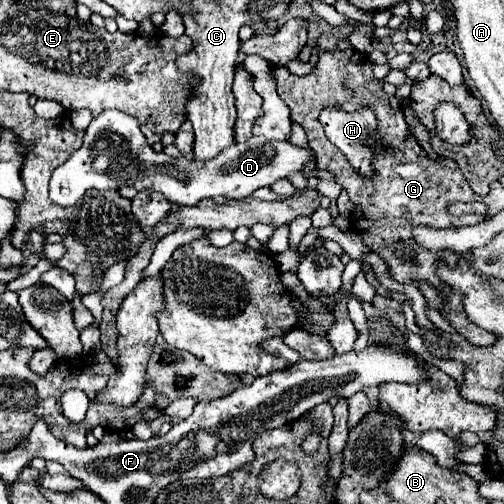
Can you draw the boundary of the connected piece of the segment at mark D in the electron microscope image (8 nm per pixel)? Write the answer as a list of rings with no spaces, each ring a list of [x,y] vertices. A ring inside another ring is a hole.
[[[106,110],[92,118],[82,148],[54,170],[50,180],[50,198],[54,204],[68,208],[78,200],[78,196],[84,196],[88,188],[108,190],[120,186],[164,192],[164,196],[168,196],[168,200],[176,206],[192,206],[202,198],[218,196],[218,192],[228,192],[228,198],[246,198],[266,184],[274,184],[282,178],[288,180],[294,172],[298,172],[296,168],[304,168],[314,156],[316,154],[312,150],[294,146],[292,142],[270,142],[254,136],[244,144],[232,144],[232,148],[220,152],[216,160],[210,160],[204,168],[200,168],[200,164],[192,158],[170,158],[164,152],[154,152],[144,140],[136,118],[118,110]],[[106,140],[112,140],[108,156]]]

